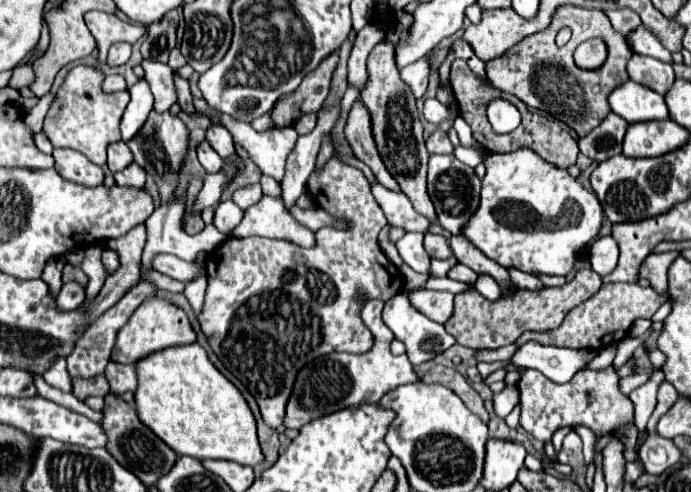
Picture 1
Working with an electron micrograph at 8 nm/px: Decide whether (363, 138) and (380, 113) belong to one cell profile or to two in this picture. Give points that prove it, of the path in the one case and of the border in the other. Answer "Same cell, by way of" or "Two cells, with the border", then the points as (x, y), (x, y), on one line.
Two cells, with the border (359, 99), (370, 113), (372, 132), (375, 136), (381, 159), (383, 159), (387, 171), (397, 180), (400, 192)

